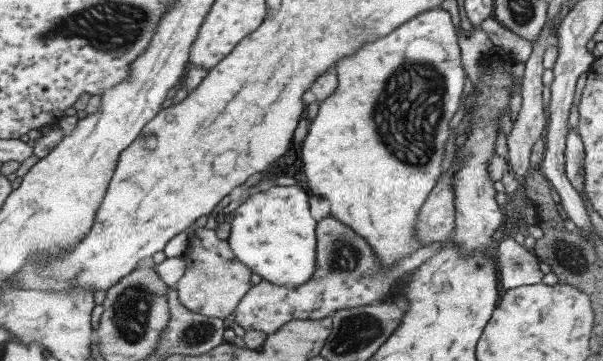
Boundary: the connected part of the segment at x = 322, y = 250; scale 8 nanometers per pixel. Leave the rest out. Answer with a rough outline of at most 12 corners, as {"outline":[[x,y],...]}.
{"outline":[[333,215],[317,222],[317,272],[298,287],[262,278],[234,310],[277,332],[381,302],[439,252],[432,242],[385,270]]}

